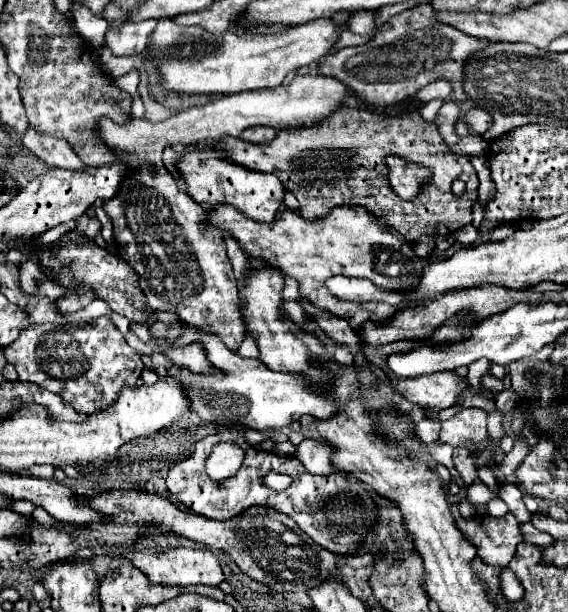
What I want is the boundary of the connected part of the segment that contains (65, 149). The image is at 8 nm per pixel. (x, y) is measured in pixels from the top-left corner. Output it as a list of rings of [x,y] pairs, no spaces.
[[[32,127],[26,131],[22,143],[38,159],[42,159],[44,163],[48,163],[52,167],[80,169],[80,165],[84,165],[80,161],[80,157],[76,157],[76,151],[64,139],[56,139],[56,137],[50,137],[46,133],[38,133]]]

